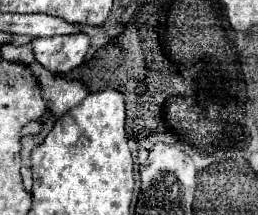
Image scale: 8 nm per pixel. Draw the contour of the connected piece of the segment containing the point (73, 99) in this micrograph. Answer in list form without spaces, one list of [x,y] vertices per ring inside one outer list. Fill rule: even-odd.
[[[31,64],[29,68],[33,70],[35,78],[41,82],[43,94],[45,94],[43,98],[47,100],[49,112],[55,118],[61,118],[67,110],[81,104],[83,98],[89,94],[87,88],[77,80],[63,80],[61,76],[43,70],[43,66],[39,64]]]

